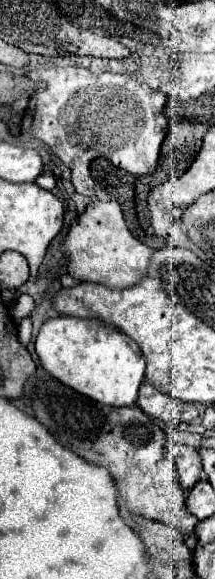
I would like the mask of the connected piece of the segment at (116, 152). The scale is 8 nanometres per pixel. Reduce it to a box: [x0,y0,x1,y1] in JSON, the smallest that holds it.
[23,66,169,196]

